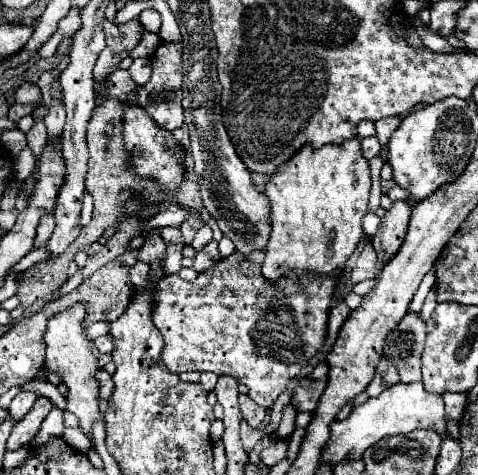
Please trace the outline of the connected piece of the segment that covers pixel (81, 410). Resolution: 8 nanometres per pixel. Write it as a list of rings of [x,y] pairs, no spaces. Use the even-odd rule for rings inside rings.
[[[76,302],[74,306],[54,314],[48,320],[48,328],[44,334],[44,344],[46,344],[46,360],[44,360],[44,370],[54,372],[62,378],[62,382],[68,388],[66,394],[66,410],[78,416],[80,420],[80,430],[90,438],[92,442],[92,426],[98,422],[104,414],[100,410],[100,384],[96,380],[96,372],[100,370],[98,358],[100,350],[96,348],[94,340],[88,338],[88,328],[84,326],[86,320],[86,304]]]

